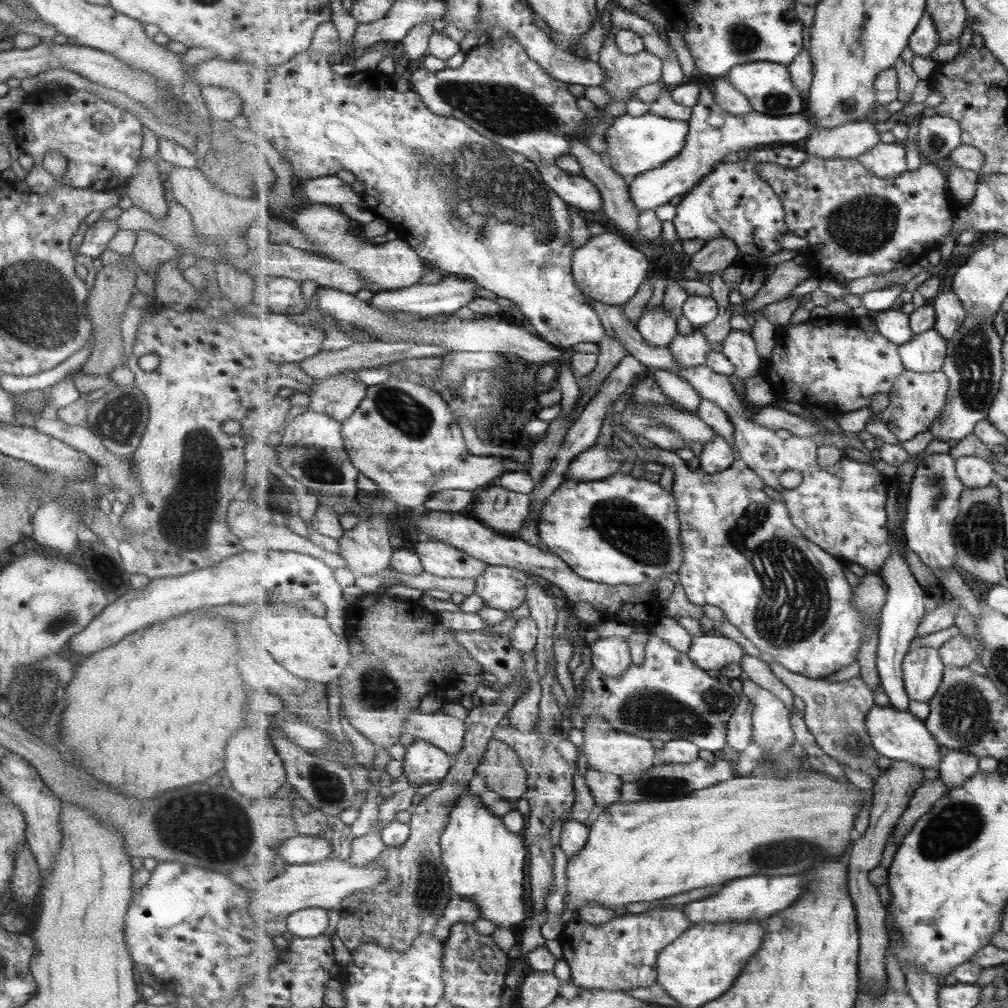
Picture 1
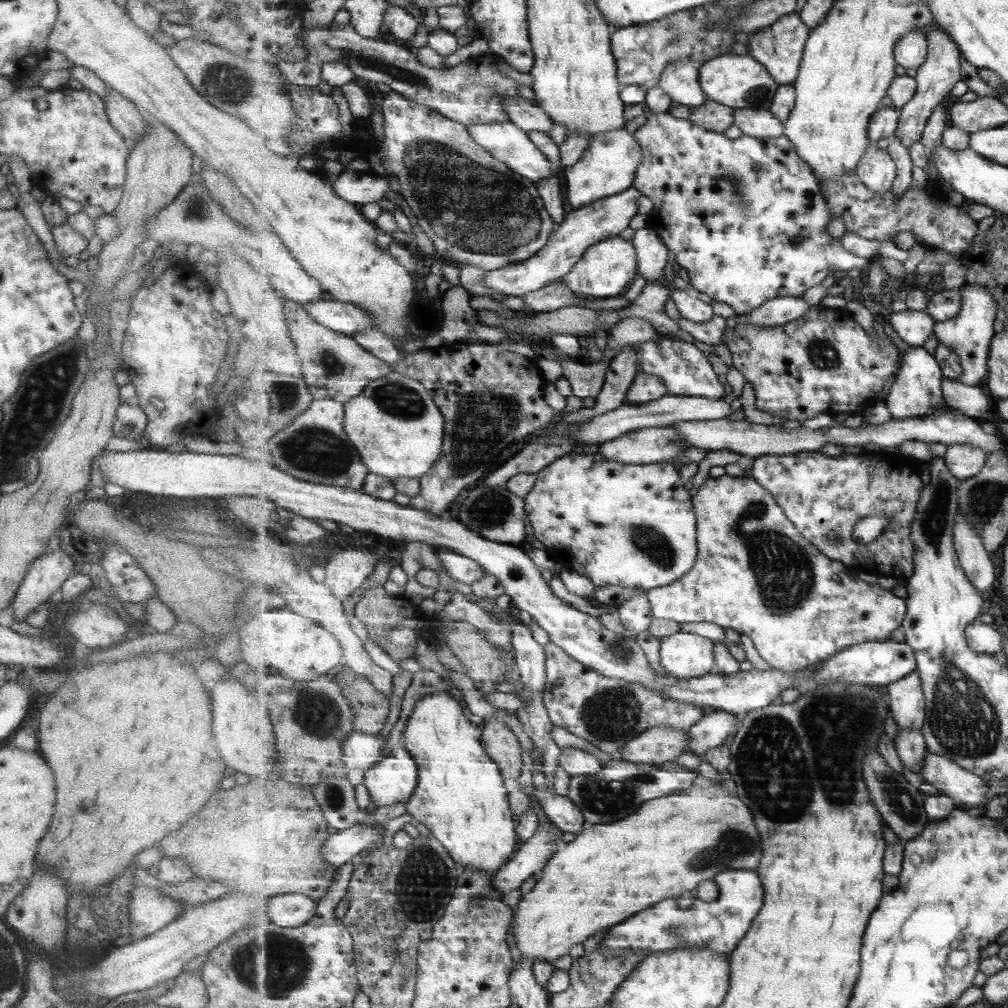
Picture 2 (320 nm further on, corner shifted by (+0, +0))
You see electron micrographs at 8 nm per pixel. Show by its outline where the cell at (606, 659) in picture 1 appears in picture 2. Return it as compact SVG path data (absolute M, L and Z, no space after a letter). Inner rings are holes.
M637 590L637 594L631 600L620 604L617 614L626 630L636 634L650 631L654 616L647 590Z

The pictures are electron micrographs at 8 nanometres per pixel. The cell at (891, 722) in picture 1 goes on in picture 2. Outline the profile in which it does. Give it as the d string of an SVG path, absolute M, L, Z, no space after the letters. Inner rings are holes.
M928 752L922 774L924 779L951 797L959 807L977 808L993 797L987 781L956 762Z

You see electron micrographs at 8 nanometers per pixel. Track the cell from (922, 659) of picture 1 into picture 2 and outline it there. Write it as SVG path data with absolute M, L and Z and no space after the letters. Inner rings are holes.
M918 671L888 686L891 714L901 729L922 731L925 725L926 696Z

